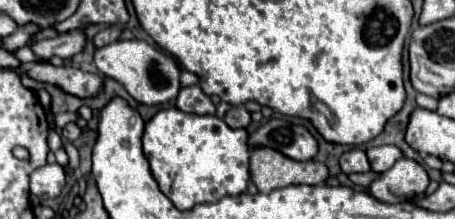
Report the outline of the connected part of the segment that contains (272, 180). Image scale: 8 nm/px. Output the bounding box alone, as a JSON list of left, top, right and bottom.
[251,149,327,193]

